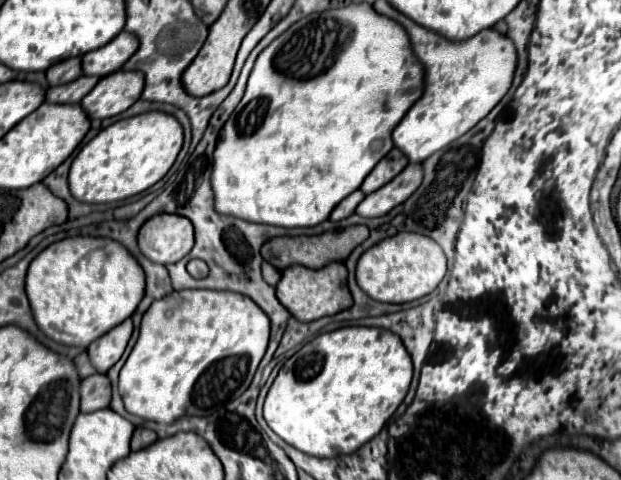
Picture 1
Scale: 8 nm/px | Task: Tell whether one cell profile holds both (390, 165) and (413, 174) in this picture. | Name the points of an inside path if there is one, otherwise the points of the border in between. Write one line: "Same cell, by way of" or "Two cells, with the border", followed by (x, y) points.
Two cells, with the border (366, 195), (375, 193), (375, 190), (380, 190), (381, 186), (388, 184), (410, 163)

